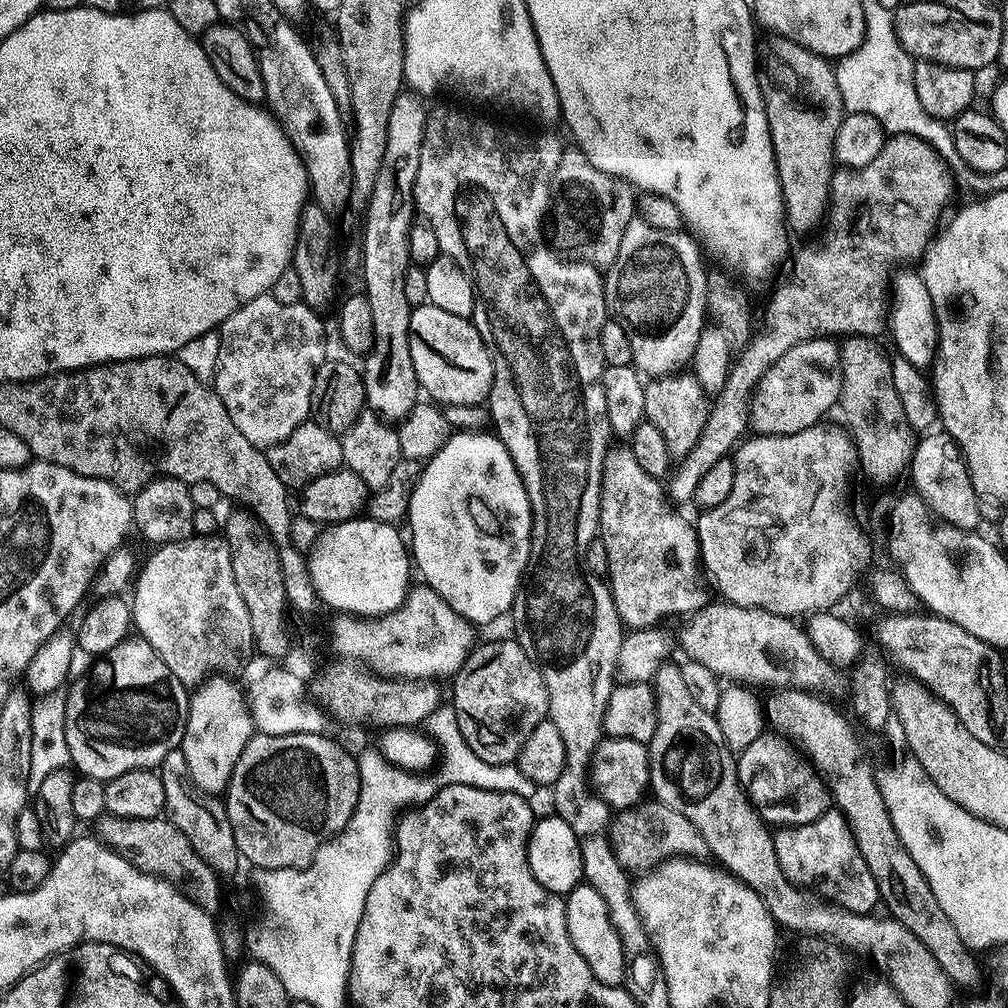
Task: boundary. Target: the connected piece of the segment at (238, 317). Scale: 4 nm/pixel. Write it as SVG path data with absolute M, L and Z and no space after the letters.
M265 294L246 302L218 329L220 345L218 346L218 366L214 390L226 406L226 414L230 414L238 431L261 450L267 450L278 442L282 442L298 425L309 419L312 410L312 391L314 378L321 364L326 359L324 353L324 324L320 321L321 313L317 309L299 304L278 302L271 294Z

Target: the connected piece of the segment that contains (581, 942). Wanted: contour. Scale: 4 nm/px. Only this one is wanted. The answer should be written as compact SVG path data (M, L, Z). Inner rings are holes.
M581 882L572 892L567 893L566 930L570 934L570 942L574 942L574 950L586 958L586 966L594 973L594 978L606 986L621 987L624 976L628 972L628 960L624 957L622 938L618 938L618 930L610 920L610 910L606 910L606 902L598 890L594 890L586 882Z

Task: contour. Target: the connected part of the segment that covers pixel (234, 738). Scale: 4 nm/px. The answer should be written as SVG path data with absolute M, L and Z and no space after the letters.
M212 674L201 680L191 689L188 697L188 717L184 727L184 740L180 749L184 751L186 766L190 766L190 778L202 790L220 794L227 789L228 779L250 738L254 734L252 711L248 708L248 698L243 687L239 688L228 674Z

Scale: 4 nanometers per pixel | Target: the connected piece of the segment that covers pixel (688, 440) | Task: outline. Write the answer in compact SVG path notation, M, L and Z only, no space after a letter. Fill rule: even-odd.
M677 370L649 379L644 385L644 420L658 426L674 458L683 458L694 448L706 426L709 407L710 396L691 371Z

